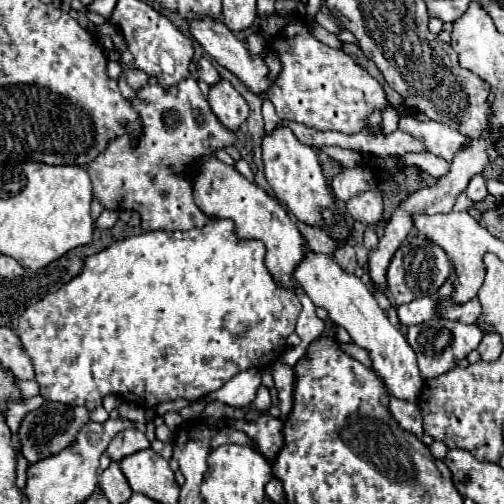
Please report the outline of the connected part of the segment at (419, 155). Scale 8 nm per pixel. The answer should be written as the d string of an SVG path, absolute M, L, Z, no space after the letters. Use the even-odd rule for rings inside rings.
M409 152L409 154L401 156L399 160L403 166L417 166L417 168L421 168L421 172L425 172L433 178L439 178L449 172L449 164L429 152Z

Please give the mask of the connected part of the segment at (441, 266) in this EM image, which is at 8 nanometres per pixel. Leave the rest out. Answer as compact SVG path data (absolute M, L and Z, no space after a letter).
M419 234L399 246L395 256L391 258L385 278L387 278L387 290L393 302L399 306L399 304L409 304L411 300L421 296L429 296L429 298L437 296L437 290L445 284L449 274L451 274L451 262L445 250Z

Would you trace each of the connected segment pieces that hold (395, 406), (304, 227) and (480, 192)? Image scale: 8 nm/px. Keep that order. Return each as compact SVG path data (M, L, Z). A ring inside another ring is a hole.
M391 396L389 410L391 410L393 418L401 424L401 428L413 432L417 438L423 436L423 418L421 418L421 412L419 412L417 402L397 400L395 396Z
M297 221L296 225L299 228L299 232L301 232L301 236L305 238L307 246L313 252L323 252L323 254L333 256L335 248L337 248L337 242L331 240L327 234L323 234L323 230L319 226L309 226L309 224L301 221Z
M481 174L473 176L473 180L469 182L469 186L467 186L465 194L467 194L467 196L469 196L469 200L473 200L473 202L481 202L481 200L485 200L485 196L487 196L485 178L483 178Z

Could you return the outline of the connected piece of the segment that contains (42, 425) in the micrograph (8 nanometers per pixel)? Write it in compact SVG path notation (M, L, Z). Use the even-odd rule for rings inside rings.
M47 402L39 410L29 412L19 428L19 438L23 444L23 456L29 460L29 464L39 462L45 456L57 454L63 448L71 446L73 440L77 438L79 430L89 422L89 412L87 408L81 406L67 406L67 404L57 404L57 402Z

